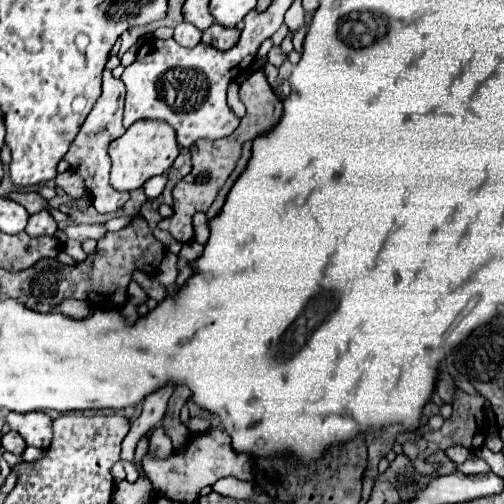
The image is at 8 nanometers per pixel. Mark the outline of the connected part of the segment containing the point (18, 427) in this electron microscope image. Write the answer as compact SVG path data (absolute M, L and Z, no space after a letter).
M9 412L7 424L11 430L23 436L27 446L49 448L53 438L53 420L45 412L27 412L27 414Z

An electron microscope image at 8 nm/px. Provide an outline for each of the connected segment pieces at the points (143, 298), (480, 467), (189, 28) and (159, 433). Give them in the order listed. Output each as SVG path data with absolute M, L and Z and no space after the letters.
M131 281L129 283L128 293L130 294L130 302L132 302L135 306L146 303L148 299L148 295L135 281Z
M471 456L471 458L467 458L463 464L459 464L457 470L461 470L463 474L479 474L479 472L487 472L489 466L487 466L487 462L485 462L483 458Z
M183 22L175 28L175 34L173 34L173 40L185 48L193 48L201 42L201 30L195 28L193 24L189 22Z
M157 426L153 432L151 432L151 446L149 446L149 454L153 452L153 456L159 456L159 458L167 458L171 456L173 452L173 446L171 446L171 438L165 434L165 430L161 426Z

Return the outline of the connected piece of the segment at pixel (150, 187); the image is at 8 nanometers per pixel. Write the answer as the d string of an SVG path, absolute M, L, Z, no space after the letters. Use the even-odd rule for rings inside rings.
M159 174L159 176L149 178L149 180L145 182L145 186L143 186L143 188L145 188L145 196L147 196L147 200L155 200L155 198L159 198L159 196L163 194L163 190L165 190L167 180L169 180L167 174Z

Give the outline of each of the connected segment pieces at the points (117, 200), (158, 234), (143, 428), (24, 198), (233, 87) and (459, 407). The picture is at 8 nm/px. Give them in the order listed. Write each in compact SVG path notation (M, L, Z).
M105 70L103 72L103 92L101 92L97 104L93 106L93 110L89 112L85 124L81 126L77 138L71 142L69 152L65 154L65 160L71 164L71 170L85 180L85 186L93 196L93 208L101 214L117 212L129 200L129 192L117 192L115 188L111 188L111 184L109 184L111 160L107 156L107 146L115 138L125 134L125 128L121 124L123 98L125 98L125 84L117 78L113 78L111 70Z
M155 228L155 230L153 230L153 236L155 236L163 246L165 246L165 250L167 250L167 252L179 254L179 250L181 250L181 246L183 246L183 244L181 244L181 242L177 242L169 232L163 232L163 230Z
M167 384L165 388L159 388L159 392L151 392L145 400L143 400L143 412L137 418L137 422L131 426L129 434L123 440L123 450L121 450L121 460L129 460L133 462L135 456L135 444L139 442L139 438L147 432L151 432L165 414L167 402L173 394L173 384Z
M15 190L15 192L5 194L5 198L11 198L11 200L17 200L17 204L23 204L29 214L45 210L45 204L47 204L47 200L41 198L35 190L21 190L21 192Z
M231 81L227 90L227 103L235 115L242 118L246 114L246 109L239 98L238 90L239 84L236 81Z
M455 390L453 396L453 414L443 422L439 430L431 430L423 434L427 448L423 456L435 450L447 450L451 444L461 444L465 448L479 448L485 440L485 414L483 414L485 398L479 394L465 394L463 390Z

